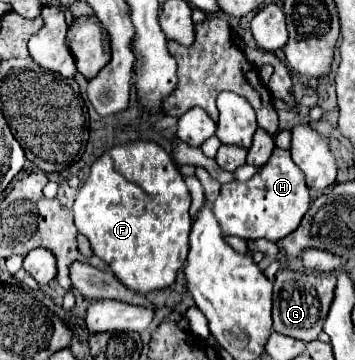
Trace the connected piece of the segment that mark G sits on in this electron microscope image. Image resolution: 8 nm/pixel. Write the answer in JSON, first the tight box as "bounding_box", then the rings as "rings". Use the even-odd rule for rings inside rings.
{"bounding_box":[272,269,336,343],"rings":[[[290,269],[278,271],[274,281],[274,307],[272,307],[274,331],[304,343],[314,341],[322,331],[324,319],[334,299],[334,289],[336,289],[336,275],[314,275],[314,273],[308,275]]]}

